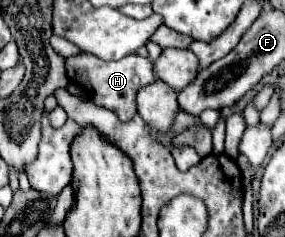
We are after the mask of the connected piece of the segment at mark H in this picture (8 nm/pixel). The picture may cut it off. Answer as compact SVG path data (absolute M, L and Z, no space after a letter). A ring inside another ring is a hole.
M78 53L76 57L66 59L66 73L72 83L80 85L88 93L94 105L110 109L124 123L136 115L136 93L156 81L150 61L140 55L128 55L118 61L102 61L92 57L92 53Z

